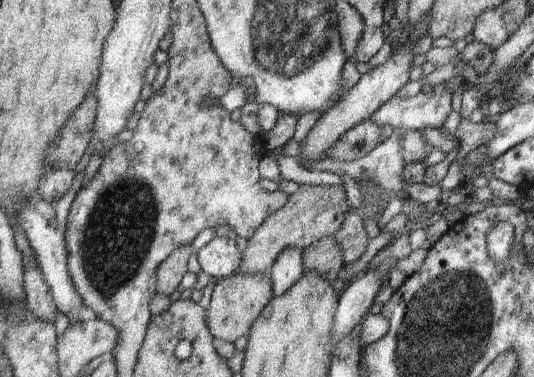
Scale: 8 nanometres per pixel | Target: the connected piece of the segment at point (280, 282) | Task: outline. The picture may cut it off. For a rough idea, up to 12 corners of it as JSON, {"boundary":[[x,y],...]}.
{"boundary":[[287,247],[268,271],[273,297],[304,271],[301,250]]}

